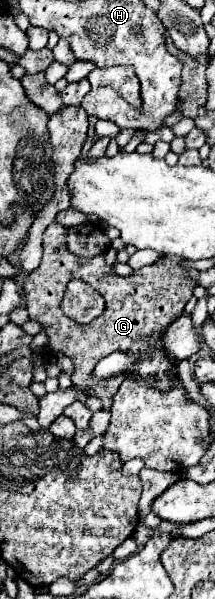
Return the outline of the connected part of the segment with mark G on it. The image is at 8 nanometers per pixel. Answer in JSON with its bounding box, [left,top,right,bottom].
[21,222,195,410]

